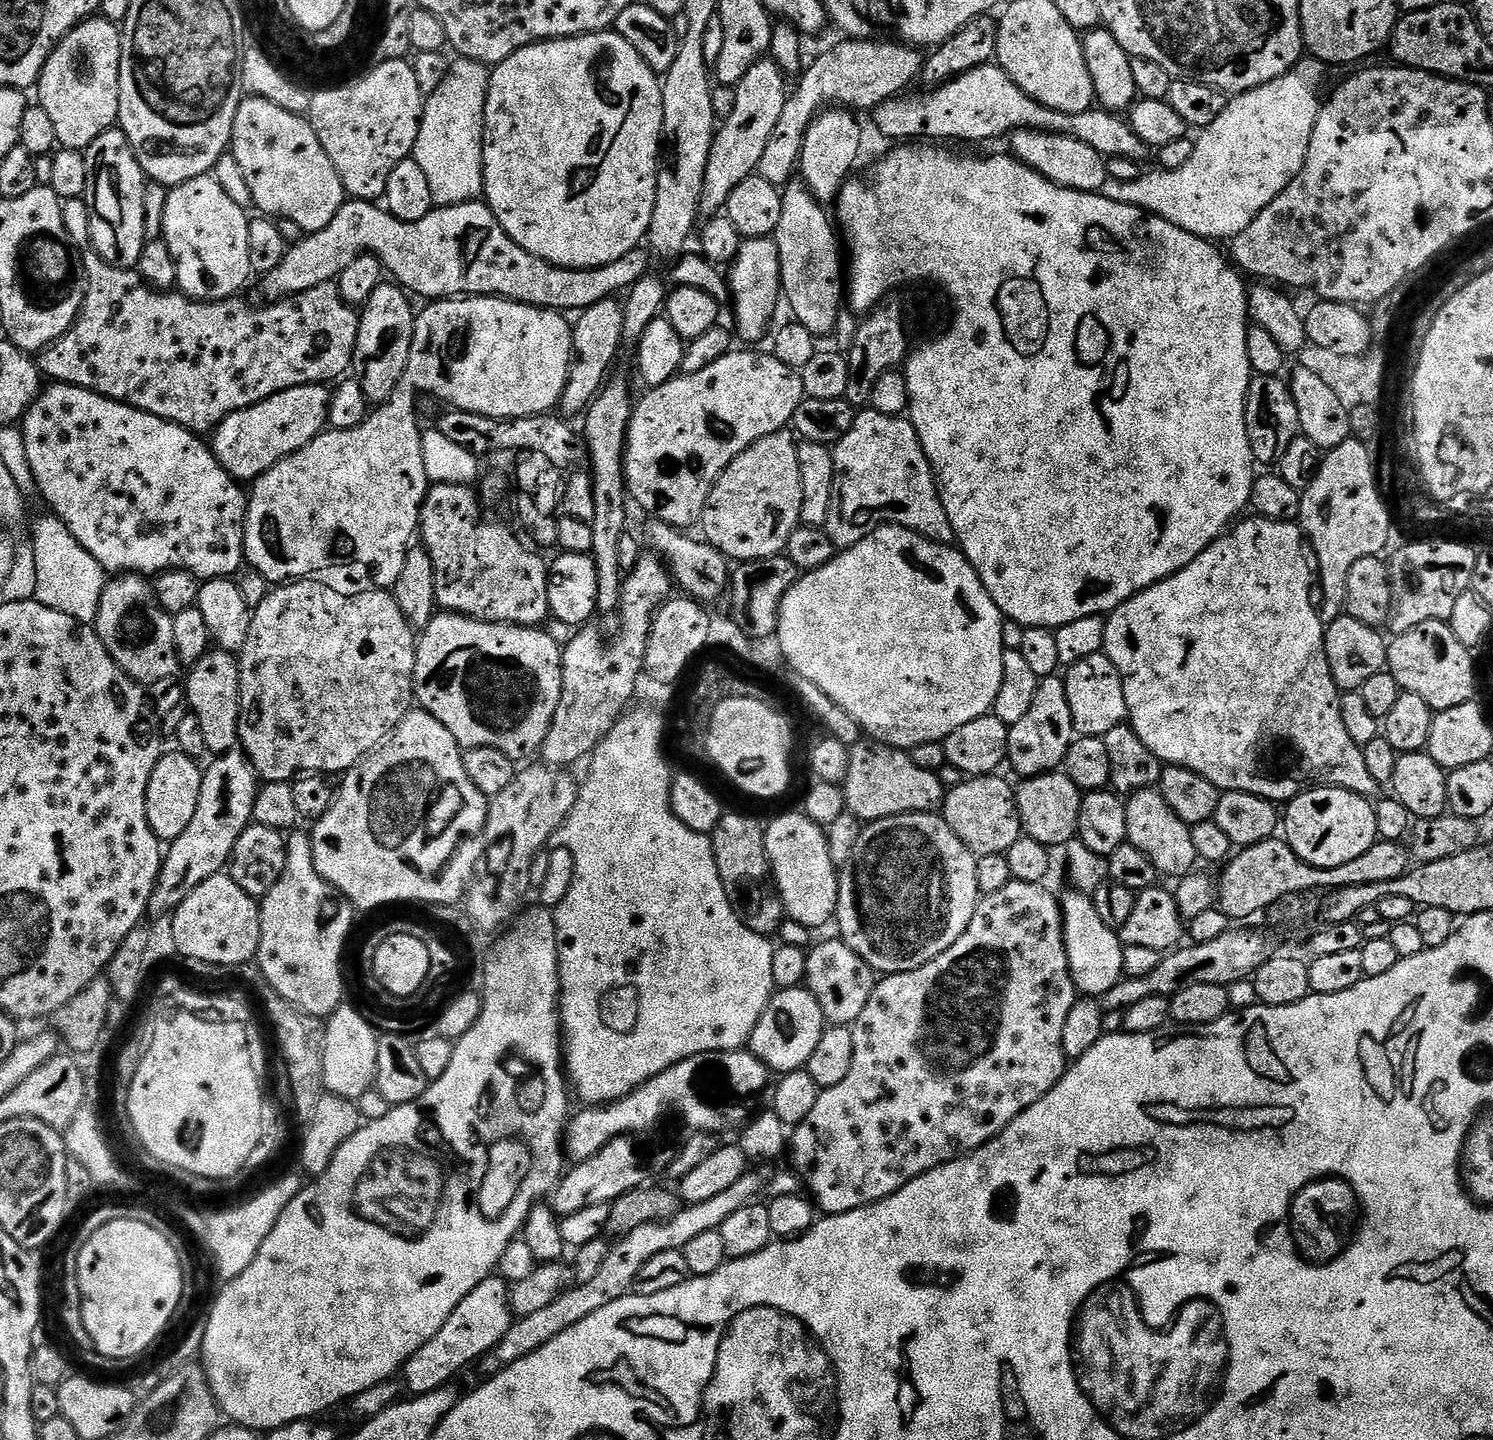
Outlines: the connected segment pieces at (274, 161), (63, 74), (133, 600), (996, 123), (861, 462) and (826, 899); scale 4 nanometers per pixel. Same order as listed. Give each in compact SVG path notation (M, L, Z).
M266 98L241 99L238 114L234 114L230 155L238 158L238 166L242 166L255 211L265 217L295 222L307 234L330 226L330 218L344 205L342 178L338 178L330 154L322 150L311 123L303 115L282 110L282 106L274 106Z
M103 18L83 20L56 43L56 49L46 58L40 79L34 85L34 92L40 95L38 106L54 122L54 134L63 147L83 150L98 138L107 128L117 123L120 111L120 67L122 66L121 29Z
M120 574L109 579L102 590L102 602L94 627L102 646L131 680L139 684L164 684L182 672L178 651L174 646L173 615L159 604L153 585L145 577Z
M989 62L970 70L961 76L955 76L950 82L933 87L928 92L920 92L917 96L912 94L901 94L895 100L887 100L878 105L871 113L872 120L876 123L876 128L888 140L892 142L948 142L944 140L996 140L999 136L1005 138L1013 134L1027 130L1029 132L1053 132L1059 136L1069 136L1078 138L1078 142L1086 142L1098 154L1113 160L1114 158L1126 158L1144 162L1150 155L1148 145L1138 138L1138 134L1132 129L1131 124L1123 115L1115 112L1107 112L1104 108L1093 106L1082 114L1066 114L1058 110L1050 110L1046 106L1039 104L1034 98L1030 98L1020 87L1014 83L1002 71L999 64Z
M871 410L857 411L854 426L850 426L848 433L832 448L832 457L836 467L836 485L832 491L832 509L823 529L837 549L852 548L884 524L909 528L935 544L956 544L954 526L950 526L950 518L946 518L946 506L942 506L936 475L932 473L932 467L922 450L922 442L918 442L918 434L911 420Z
M803 811L788 812L767 821L764 829L766 854L772 867L772 879L784 903L787 919L802 922L802 926L819 930L837 915L840 907L840 877L838 865L830 858L827 831Z

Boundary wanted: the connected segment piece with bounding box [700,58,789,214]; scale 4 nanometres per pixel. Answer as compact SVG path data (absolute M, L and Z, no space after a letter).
M765 58L752 66L746 78L735 85L734 110L730 118L717 127L710 146L710 162L706 162L706 182L700 199L701 213L719 213L735 188L756 172L762 153L766 151L766 142L770 142L770 133L782 115L782 106L788 101L789 93L784 92L784 83L786 77L779 66L771 58Z

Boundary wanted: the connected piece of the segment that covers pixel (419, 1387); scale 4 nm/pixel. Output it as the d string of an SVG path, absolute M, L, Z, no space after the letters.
M493 1274L474 1286L474 1290L470 1290L470 1294L458 1302L454 1314L446 1318L442 1330L438 1330L438 1334L434 1334L434 1338L419 1348L404 1364L402 1384L407 1391L409 1388L412 1396L425 1396L428 1392L436 1392L445 1387L455 1372L462 1371L471 1360L479 1361L486 1353L493 1351L498 1342L502 1342L514 1319L509 1289L508 1281Z

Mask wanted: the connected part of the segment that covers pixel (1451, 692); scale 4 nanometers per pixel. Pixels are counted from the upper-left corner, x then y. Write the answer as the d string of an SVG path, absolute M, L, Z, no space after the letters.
M1431 620L1414 626L1414 630L1406 630L1406 634L1391 637L1386 668L1403 691L1418 694L1437 713L1450 710L1450 706L1462 706L1477 695L1476 664L1472 656L1470 649L1454 638L1454 630L1448 623Z

